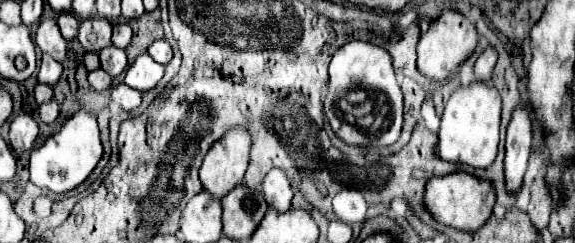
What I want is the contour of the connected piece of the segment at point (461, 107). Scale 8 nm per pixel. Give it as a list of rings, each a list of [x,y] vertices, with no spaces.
[[[489,81],[455,89],[441,117],[439,157],[451,163],[487,169],[497,155],[499,123],[501,123],[501,97],[499,91],[493,85],[489,85]]]

